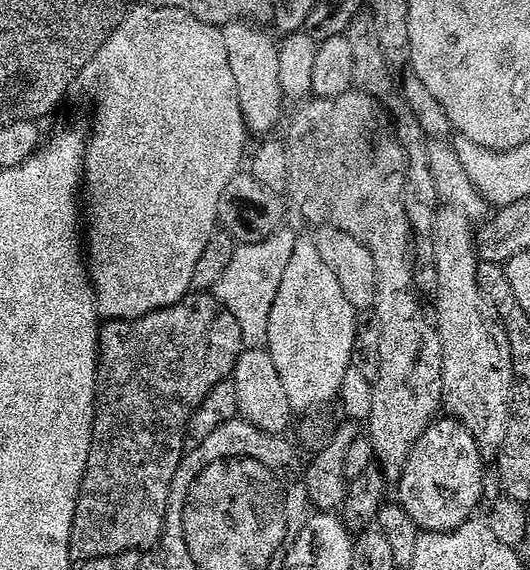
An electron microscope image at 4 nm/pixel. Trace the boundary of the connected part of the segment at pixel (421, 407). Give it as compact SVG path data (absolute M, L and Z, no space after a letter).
M351 89L344 93L342 96L338 97L328 97L327 99L319 99L317 97L311 98L309 101L303 102L301 104L302 107L298 111L298 116L295 117L294 120L290 123L290 139L288 138L288 146L290 149L290 160L292 161L292 177L290 178L290 190L288 192L289 198L292 200L294 198L294 203L298 206L298 211L303 215L304 218L307 219L308 222L314 223L313 226L315 228L320 227L335 227L336 229L344 229L344 233L352 233L352 237L356 237L360 240L364 246L370 250L372 253L372 257L376 261L376 269L378 270L378 301L376 304L376 314L378 316L378 320L380 321L380 333L382 336L380 337L380 341L378 342L378 346L376 348L376 359L379 359L378 363L378 380L375 378L373 380L373 388L374 393L372 395L372 411L368 420L368 426L370 426L370 431L368 431L368 437L372 441L372 449L374 450L374 457L377 463L377 466L382 468L382 471L386 475L386 482L390 485L397 485L402 481L402 474L404 473L404 469L408 465L408 461L410 460L410 454L414 452L414 447L420 441L420 437L428 428L430 428L430 424L435 422L436 416L439 414L440 408L444 403L444 396L442 394L442 370L444 369L444 353L442 352L442 342L440 341L440 337L438 336L438 328L432 322L431 316L430 319L426 316L426 311L422 308L422 299L418 294L420 294L420 288L416 282L416 260L414 257L414 236L410 233L410 226L408 225L408 209L406 208L406 188L408 186L408 176L410 174L410 165L406 161L406 149L402 144L401 140L398 138L398 132L396 130L395 124L392 122L391 116L388 114L387 108L383 106L383 104L379 103L378 100L373 99L370 94L366 91L359 91L357 89Z

